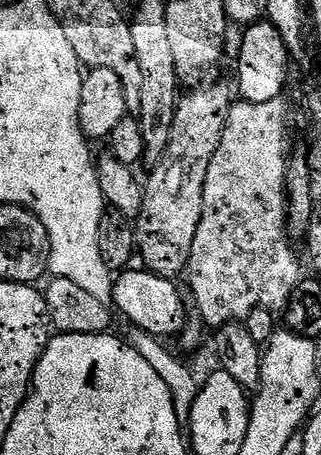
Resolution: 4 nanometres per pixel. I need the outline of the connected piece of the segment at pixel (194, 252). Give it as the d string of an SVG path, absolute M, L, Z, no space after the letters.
M237 99L226 118L222 142L218 142L218 150L214 150L210 158L210 170L206 170L206 186L202 190L202 222L198 222L198 234L194 234L186 281L196 298L199 319L207 327L209 324L212 330L224 324L243 321L255 308L283 309L302 279L302 260L296 257L292 249L293 237L288 231L286 170L290 151L286 100L250 102Z

